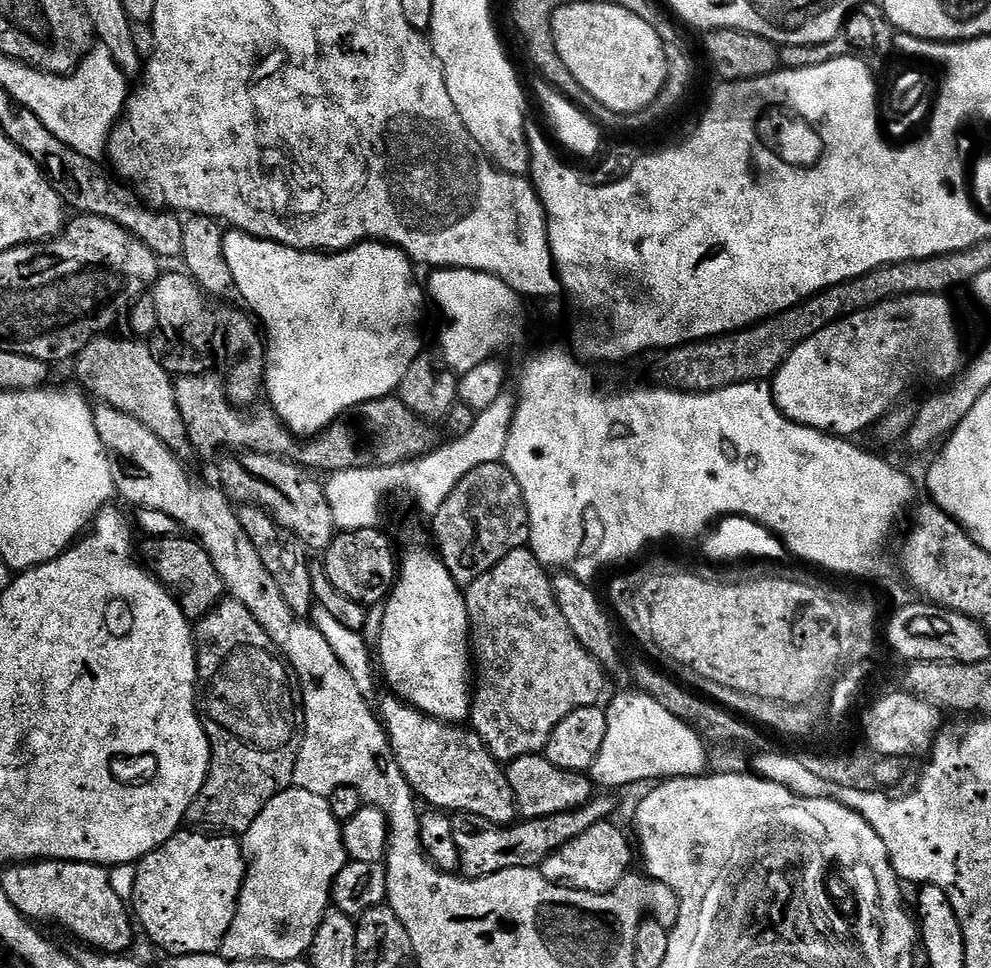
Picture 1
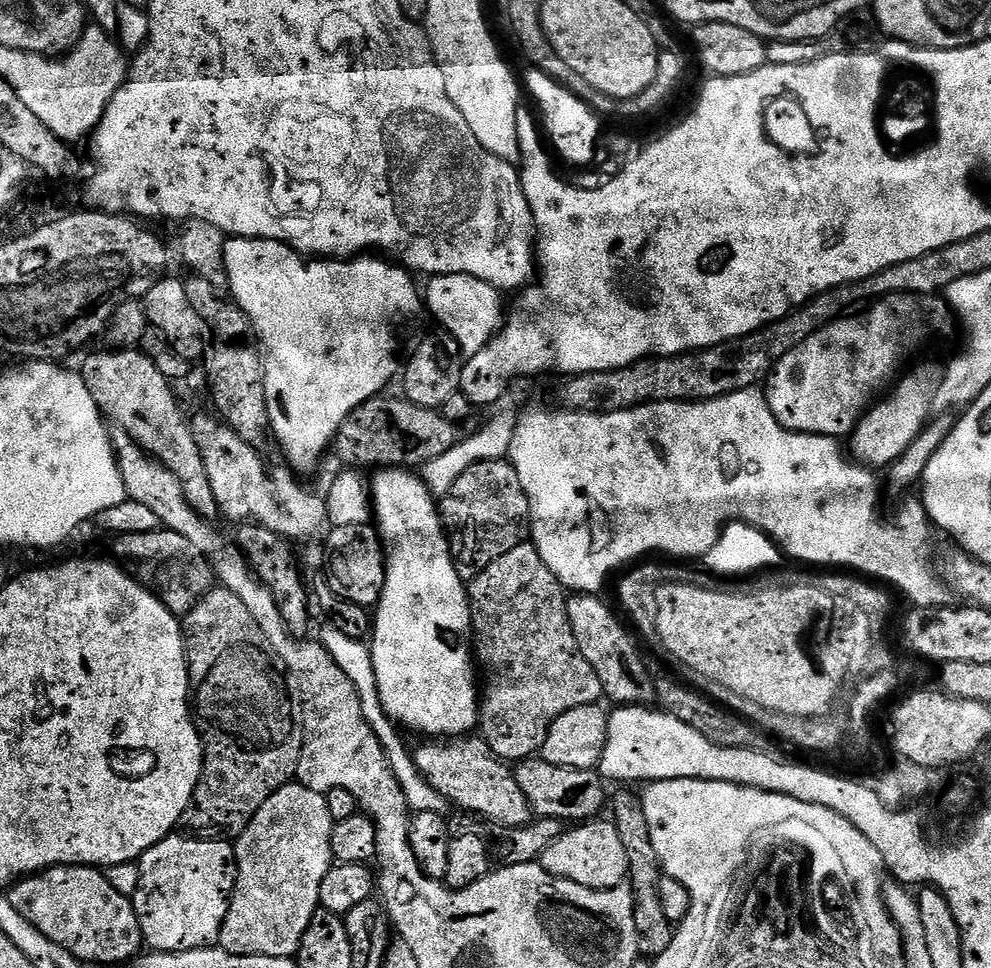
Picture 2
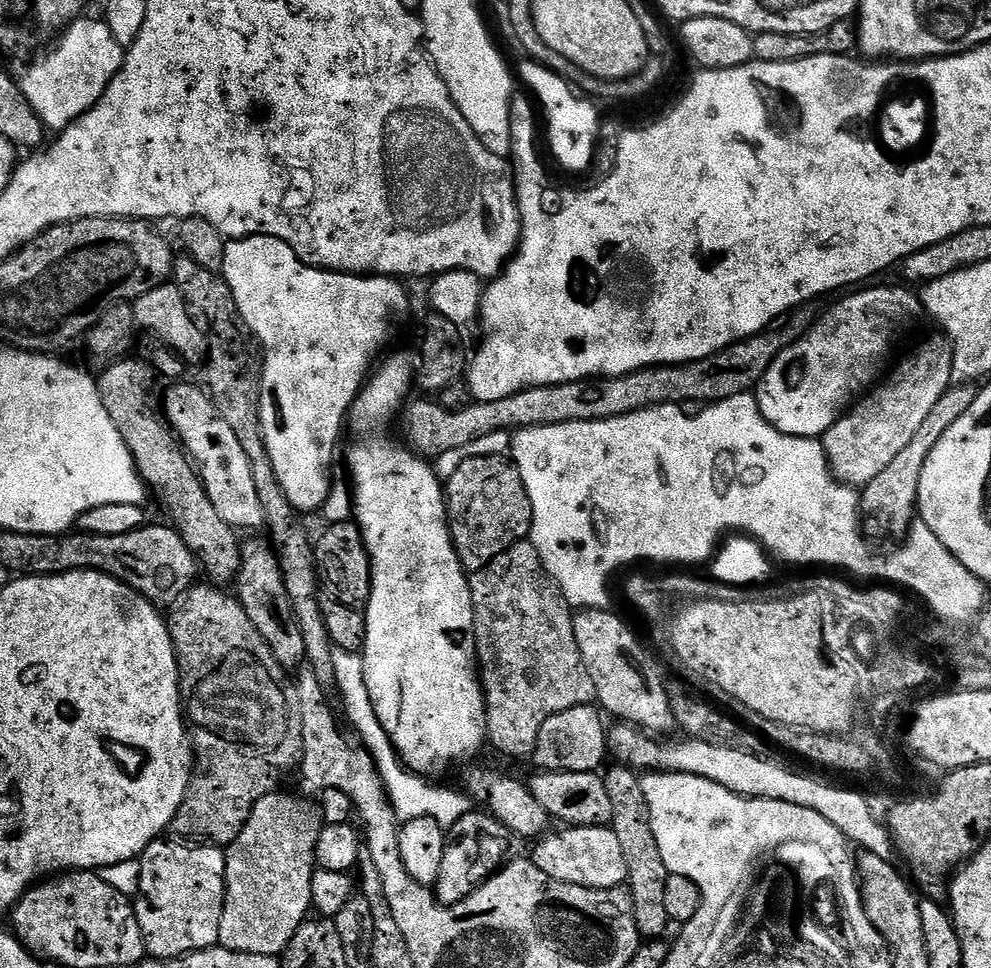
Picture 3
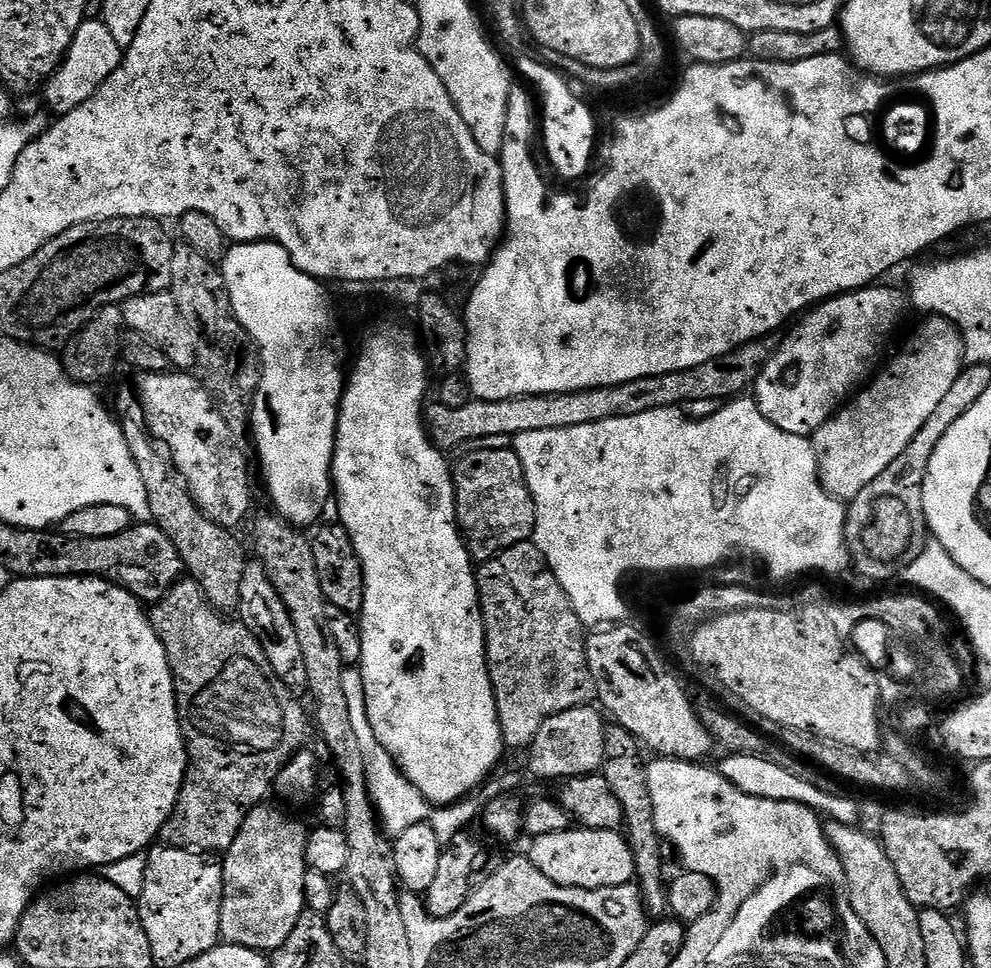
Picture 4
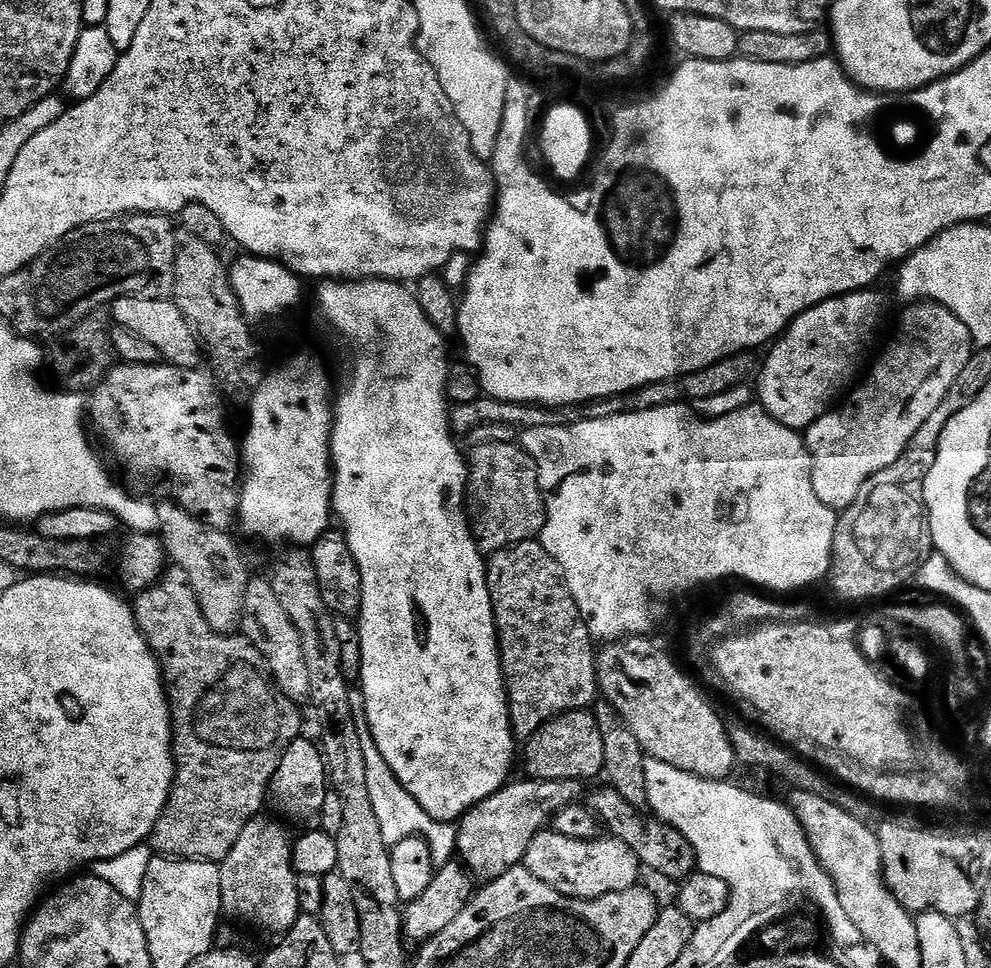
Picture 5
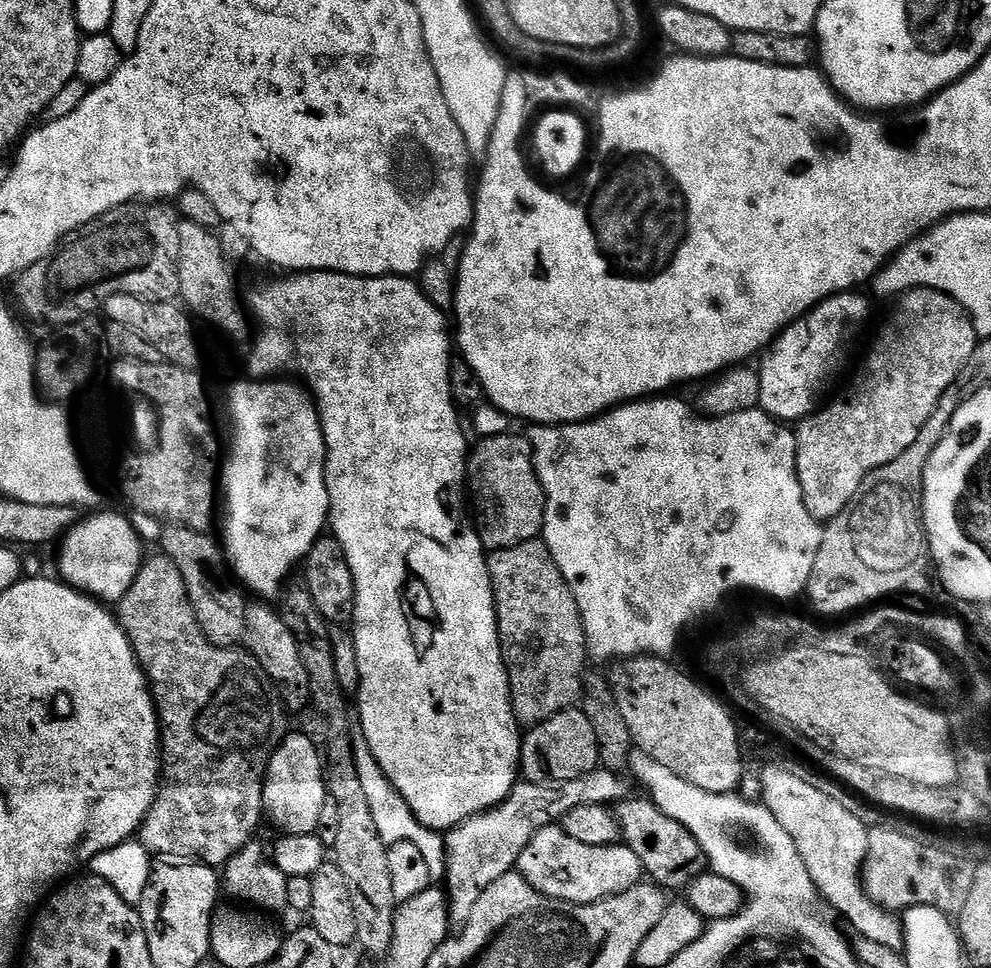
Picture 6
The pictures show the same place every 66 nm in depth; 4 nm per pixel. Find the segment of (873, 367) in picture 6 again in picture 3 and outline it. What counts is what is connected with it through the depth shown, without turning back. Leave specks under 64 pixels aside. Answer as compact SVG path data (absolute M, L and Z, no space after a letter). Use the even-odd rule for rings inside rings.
M947 339L928 340L917 352L912 352L892 373L887 373L883 382L877 383L863 398L857 399L852 407L840 417L839 422L830 426L830 430L822 437L824 453L828 459L828 464L832 468L832 475L842 484L853 486L863 486L869 484L890 462L894 462L894 457L906 450L910 446L910 438L920 427L922 421L930 415L930 410L938 406L938 398L946 394L949 388L953 387L952 378L952 345Z

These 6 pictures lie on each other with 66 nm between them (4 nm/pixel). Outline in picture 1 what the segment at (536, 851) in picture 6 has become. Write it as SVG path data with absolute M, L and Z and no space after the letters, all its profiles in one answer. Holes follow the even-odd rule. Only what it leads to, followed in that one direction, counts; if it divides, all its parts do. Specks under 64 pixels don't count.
M612 822L595 824L586 830L586 834L578 834L566 846L552 852L544 859L538 871L550 882L567 884L570 888L577 888L583 892L609 892L622 882L622 878L629 875L634 848L628 845L624 832L615 828Z

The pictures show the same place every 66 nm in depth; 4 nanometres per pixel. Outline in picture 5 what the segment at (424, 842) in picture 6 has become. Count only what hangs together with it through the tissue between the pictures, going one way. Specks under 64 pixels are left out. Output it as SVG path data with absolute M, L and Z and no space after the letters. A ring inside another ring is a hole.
M350 691L350 706L354 710L354 722L358 726L358 739L362 741L362 755L366 762L366 783L370 790L370 803L374 806L374 815L377 816L378 826L382 830L382 842L391 846L402 842L402 838L421 836L432 846L433 860L447 862L453 859L456 852L457 825L430 818L430 814L426 814L426 810L422 810L422 806L418 806L415 798L408 793L406 786L402 786L402 782L398 782L398 778L394 778L394 770L390 770L390 766L386 766L386 758L382 758L382 754L370 734L370 726L364 709L363 692Z

